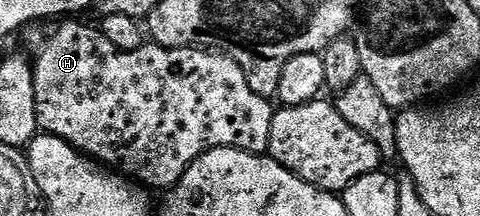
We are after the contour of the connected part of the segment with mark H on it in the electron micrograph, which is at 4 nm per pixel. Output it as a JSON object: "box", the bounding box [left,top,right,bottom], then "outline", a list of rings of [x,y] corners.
{"box":[32,20,274,192],"outline":[[[64,20],[60,24],[61,26],[53,32],[52,39],[41,48],[40,55],[35,55],[32,68],[38,124],[43,133],[53,134],[66,140],[75,150],[97,163],[135,180],[145,188],[151,188],[153,191],[155,191],[154,189],[160,190],[159,192],[176,186],[178,180],[182,180],[186,168],[190,168],[190,164],[194,164],[194,160],[198,160],[198,156],[202,156],[214,148],[238,148],[259,155],[263,155],[267,151],[270,144],[270,124],[274,113],[273,103],[269,99],[258,96],[258,92],[254,92],[254,88],[250,88],[242,68],[238,68],[235,60],[229,58],[228,55],[213,52],[207,48],[187,46],[171,50],[155,44],[139,46],[134,52],[122,52],[118,48],[114,48],[114,44],[110,44],[110,40],[106,40],[106,36],[102,36],[102,32],[95,25],[83,26],[80,20]]]}

